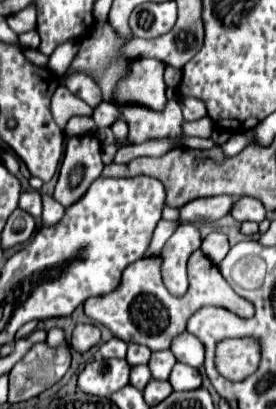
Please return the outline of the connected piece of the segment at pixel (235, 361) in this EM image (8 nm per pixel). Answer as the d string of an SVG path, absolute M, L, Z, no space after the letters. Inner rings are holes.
M254 337L224 339L216 347L216 369L230 381L244 381L256 373L260 359L260 343Z

